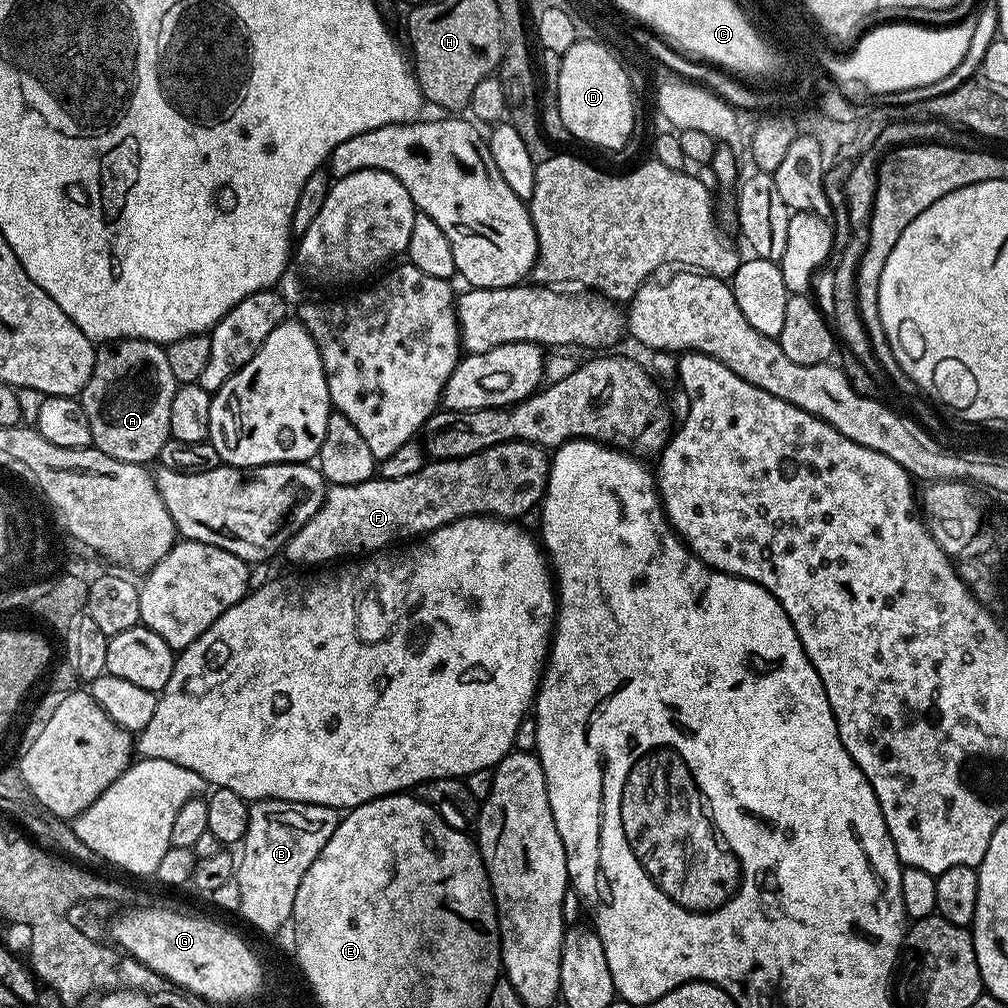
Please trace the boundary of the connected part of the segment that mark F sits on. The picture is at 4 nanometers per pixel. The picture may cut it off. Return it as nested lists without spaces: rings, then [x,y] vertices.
[[[507,440],[504,444],[478,450],[466,458],[433,459],[407,478],[394,478],[393,480],[373,478],[366,482],[358,482],[358,486],[331,485],[325,491],[324,501],[318,514],[314,514],[310,522],[306,522],[293,531],[282,549],[282,556],[285,556],[292,564],[324,566],[327,565],[324,564],[327,560],[340,560],[343,556],[360,558],[365,554],[379,553],[387,549],[384,547],[394,543],[395,540],[409,539],[408,541],[411,541],[421,534],[433,532],[467,516],[520,518],[516,516],[526,515],[532,507],[533,511],[543,501],[544,491],[548,485],[549,463],[549,453],[539,444],[530,444],[527,440]]]

